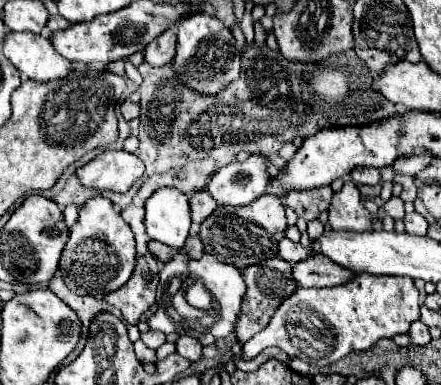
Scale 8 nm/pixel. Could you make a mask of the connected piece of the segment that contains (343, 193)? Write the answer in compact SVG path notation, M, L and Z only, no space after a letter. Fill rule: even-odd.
M345 181L343 189L333 195L329 207L329 225L333 231L353 231L353 229L371 229L369 211L359 199L359 189L355 183Z

